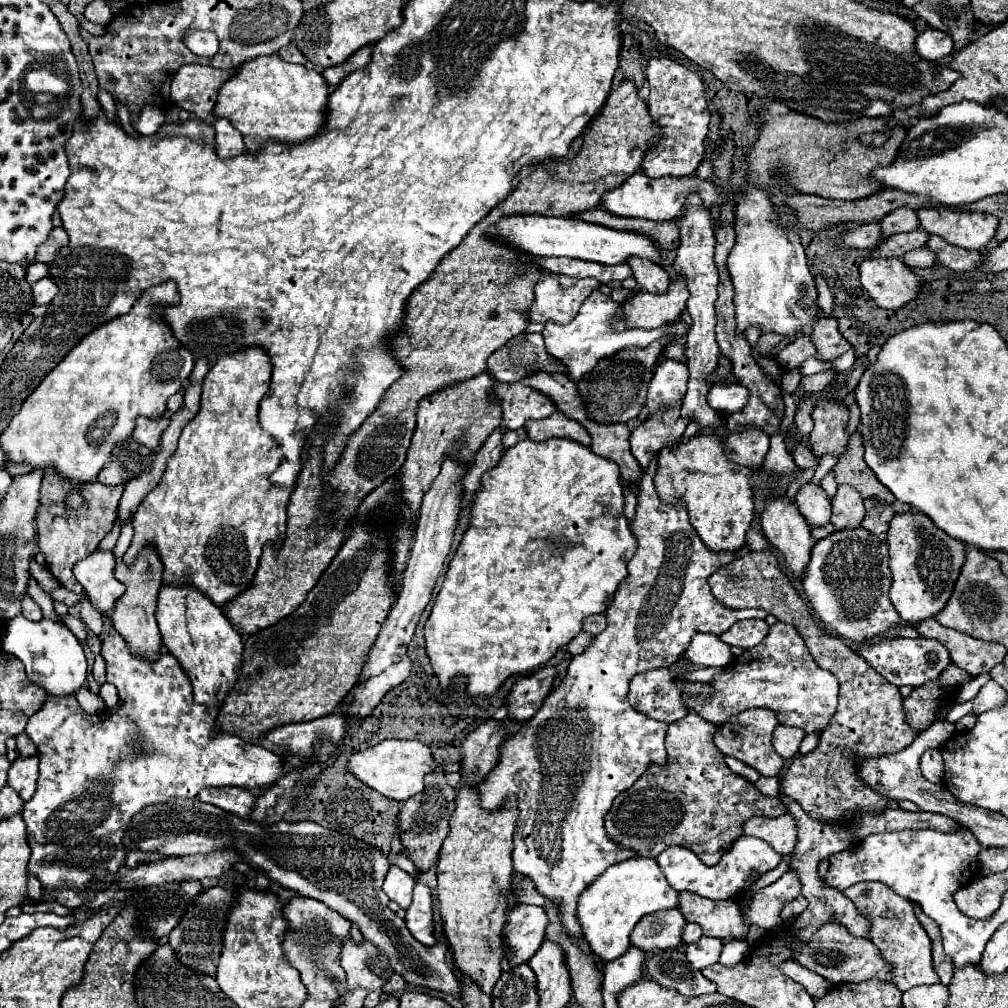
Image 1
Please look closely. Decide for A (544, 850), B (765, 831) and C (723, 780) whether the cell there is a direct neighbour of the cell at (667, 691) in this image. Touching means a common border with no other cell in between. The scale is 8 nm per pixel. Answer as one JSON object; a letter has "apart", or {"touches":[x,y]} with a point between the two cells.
{"A":{"touches":[631,702]},"B":"apart","C":{"touches":[680,719]}}

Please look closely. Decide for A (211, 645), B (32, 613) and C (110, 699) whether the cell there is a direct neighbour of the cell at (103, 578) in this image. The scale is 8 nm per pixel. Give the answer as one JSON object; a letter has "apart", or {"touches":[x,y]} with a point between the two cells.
{"A":"apart","B":"apart","C":"apart"}

